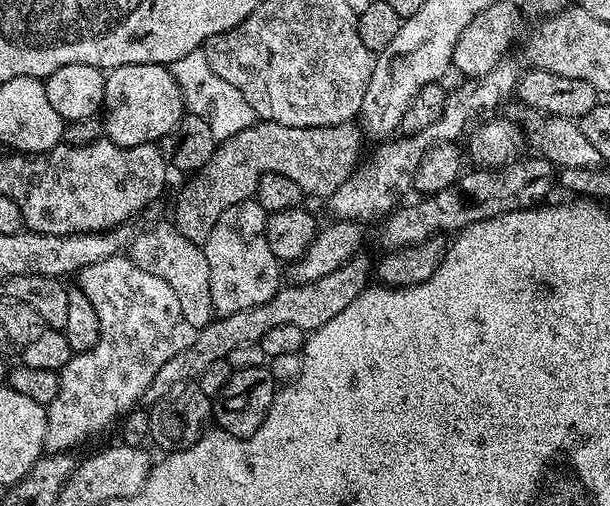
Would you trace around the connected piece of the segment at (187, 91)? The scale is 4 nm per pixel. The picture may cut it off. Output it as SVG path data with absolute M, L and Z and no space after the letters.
M201 50L184 54L184 58L169 65L169 69L176 80L176 86L180 88L185 111L189 115L204 118L204 122L208 122L208 127L212 129L215 141L221 142L232 138L240 134L240 130L256 123L252 106L248 106L244 94L240 94L236 86L225 83L224 78L220 78L220 74L211 70L208 66L208 58Z

